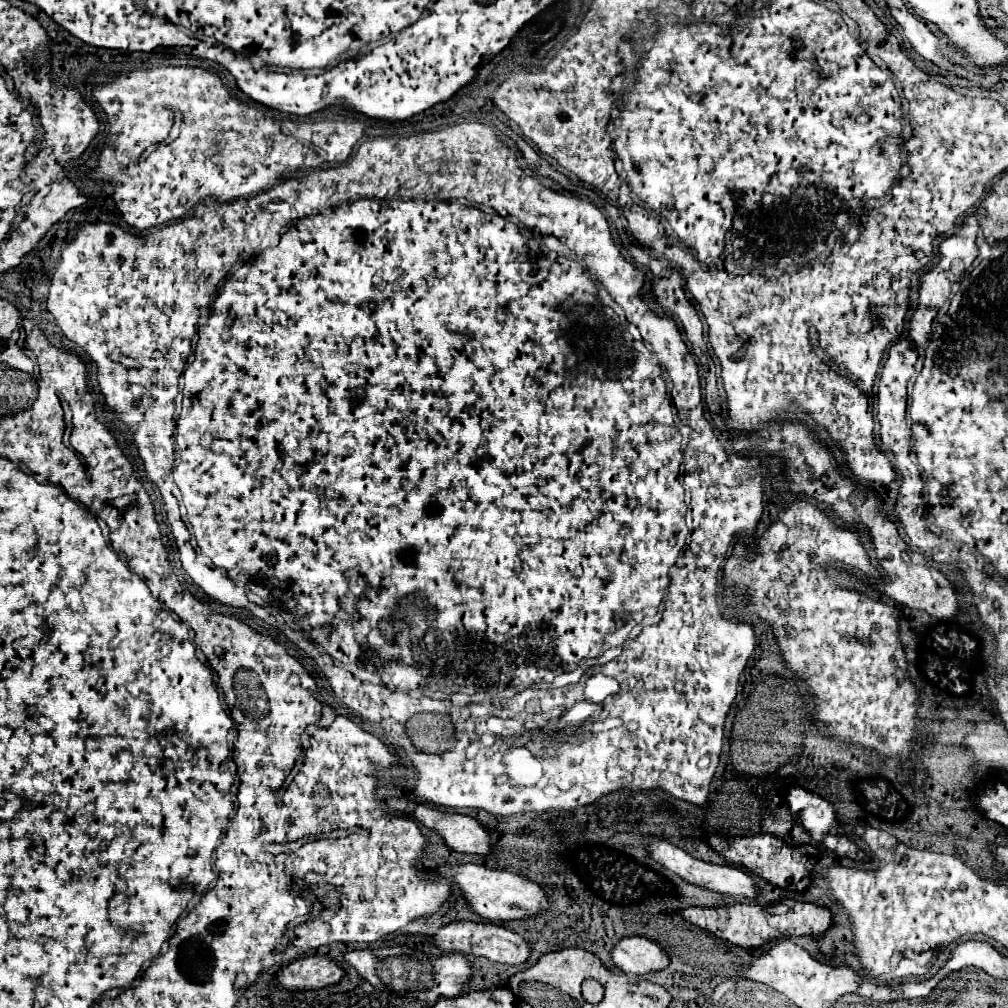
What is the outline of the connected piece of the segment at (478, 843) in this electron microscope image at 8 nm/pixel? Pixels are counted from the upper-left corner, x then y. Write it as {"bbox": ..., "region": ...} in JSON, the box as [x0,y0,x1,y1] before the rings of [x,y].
{"bbox":[408,804,490,854],"region":[[[416,804],[408,816],[414,814],[422,814],[422,824],[438,832],[450,850],[468,852],[468,854],[490,852],[490,836],[476,818],[432,810],[426,804]]]}

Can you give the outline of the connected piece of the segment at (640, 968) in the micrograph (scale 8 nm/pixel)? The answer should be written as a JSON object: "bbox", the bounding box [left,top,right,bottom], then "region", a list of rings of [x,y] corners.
{"bbox":[610,936,668,974],"region":[[[626,936],[610,952],[616,968],[624,974],[648,974],[668,966],[666,952],[644,936]]]}

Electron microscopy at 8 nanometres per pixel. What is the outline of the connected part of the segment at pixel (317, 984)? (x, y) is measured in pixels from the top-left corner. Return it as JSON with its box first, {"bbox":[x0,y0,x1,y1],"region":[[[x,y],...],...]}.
{"bbox":[274,956,344,990],"region":[[[308,956],[282,966],[274,980],[286,990],[318,990],[336,984],[342,974],[344,970],[336,962],[324,956]]]}

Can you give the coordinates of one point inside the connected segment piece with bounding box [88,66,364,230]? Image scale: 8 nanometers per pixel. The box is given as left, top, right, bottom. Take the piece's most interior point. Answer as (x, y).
(224, 151)

